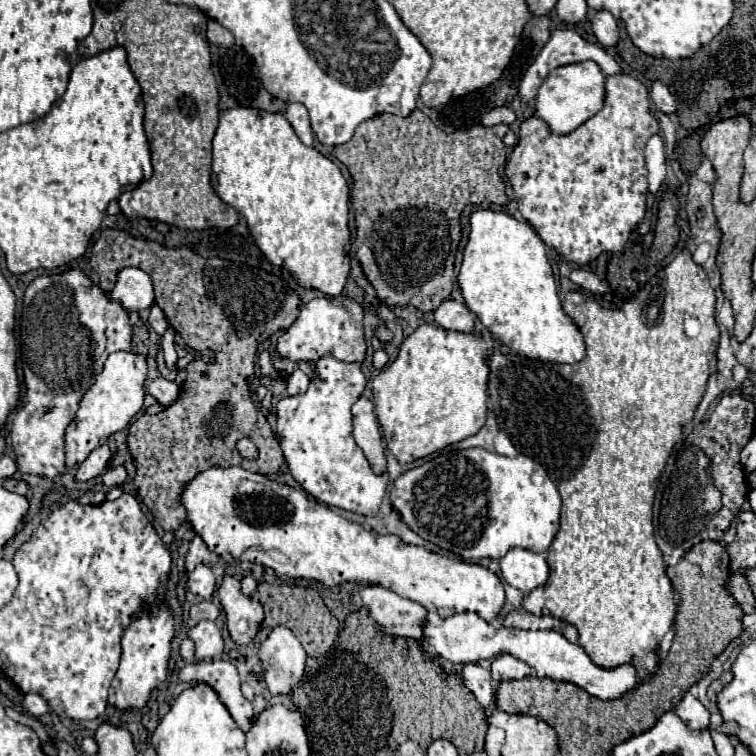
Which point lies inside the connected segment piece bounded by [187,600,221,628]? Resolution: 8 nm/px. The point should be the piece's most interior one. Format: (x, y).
(206, 610)

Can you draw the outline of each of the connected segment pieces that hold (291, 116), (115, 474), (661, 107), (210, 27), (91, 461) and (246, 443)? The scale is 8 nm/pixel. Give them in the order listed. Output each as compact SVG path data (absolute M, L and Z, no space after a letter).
M289 104L285 110L285 118L289 120L295 134L299 136L299 140L305 146L315 146L315 138L313 138L311 124L309 124L309 114L307 114L307 108L303 104Z
M117 466L117 468L109 468L105 474L103 474L103 484L107 488L115 488L119 484L123 484L127 478L127 472L123 466Z
M653 82L651 88L649 88L649 96L651 96L651 102L655 104L655 108L667 116L675 114L675 100L669 92L669 88L661 82Z
M209 20L207 22L207 38L211 44L215 46L233 46L233 34L229 30L225 30L223 26L219 26L215 20Z
M107 444L95 448L89 454L89 458L77 468L75 482L87 482L87 480L93 480L93 478L101 476L109 468L109 464L111 464L113 458L115 458L115 452Z
M251 438L239 440L239 442L237 442L237 452L239 452L243 458L247 458L247 460L255 460L255 458L257 458L257 446L255 446L255 442L253 442Z

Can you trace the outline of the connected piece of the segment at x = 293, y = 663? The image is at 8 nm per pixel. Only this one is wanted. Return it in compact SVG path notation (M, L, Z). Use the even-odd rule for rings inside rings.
M277 626L269 632L269 650L277 654L277 680L265 680L273 696L291 694L303 680L307 654L291 630Z

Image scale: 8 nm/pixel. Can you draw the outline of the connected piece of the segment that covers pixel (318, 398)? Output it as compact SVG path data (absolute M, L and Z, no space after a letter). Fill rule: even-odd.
M321 356L315 362L315 378L305 394L277 402L277 440L293 478L313 498L363 516L375 516L385 496L389 476L375 476L353 438L351 406L365 390L365 374L357 362L341 362Z

